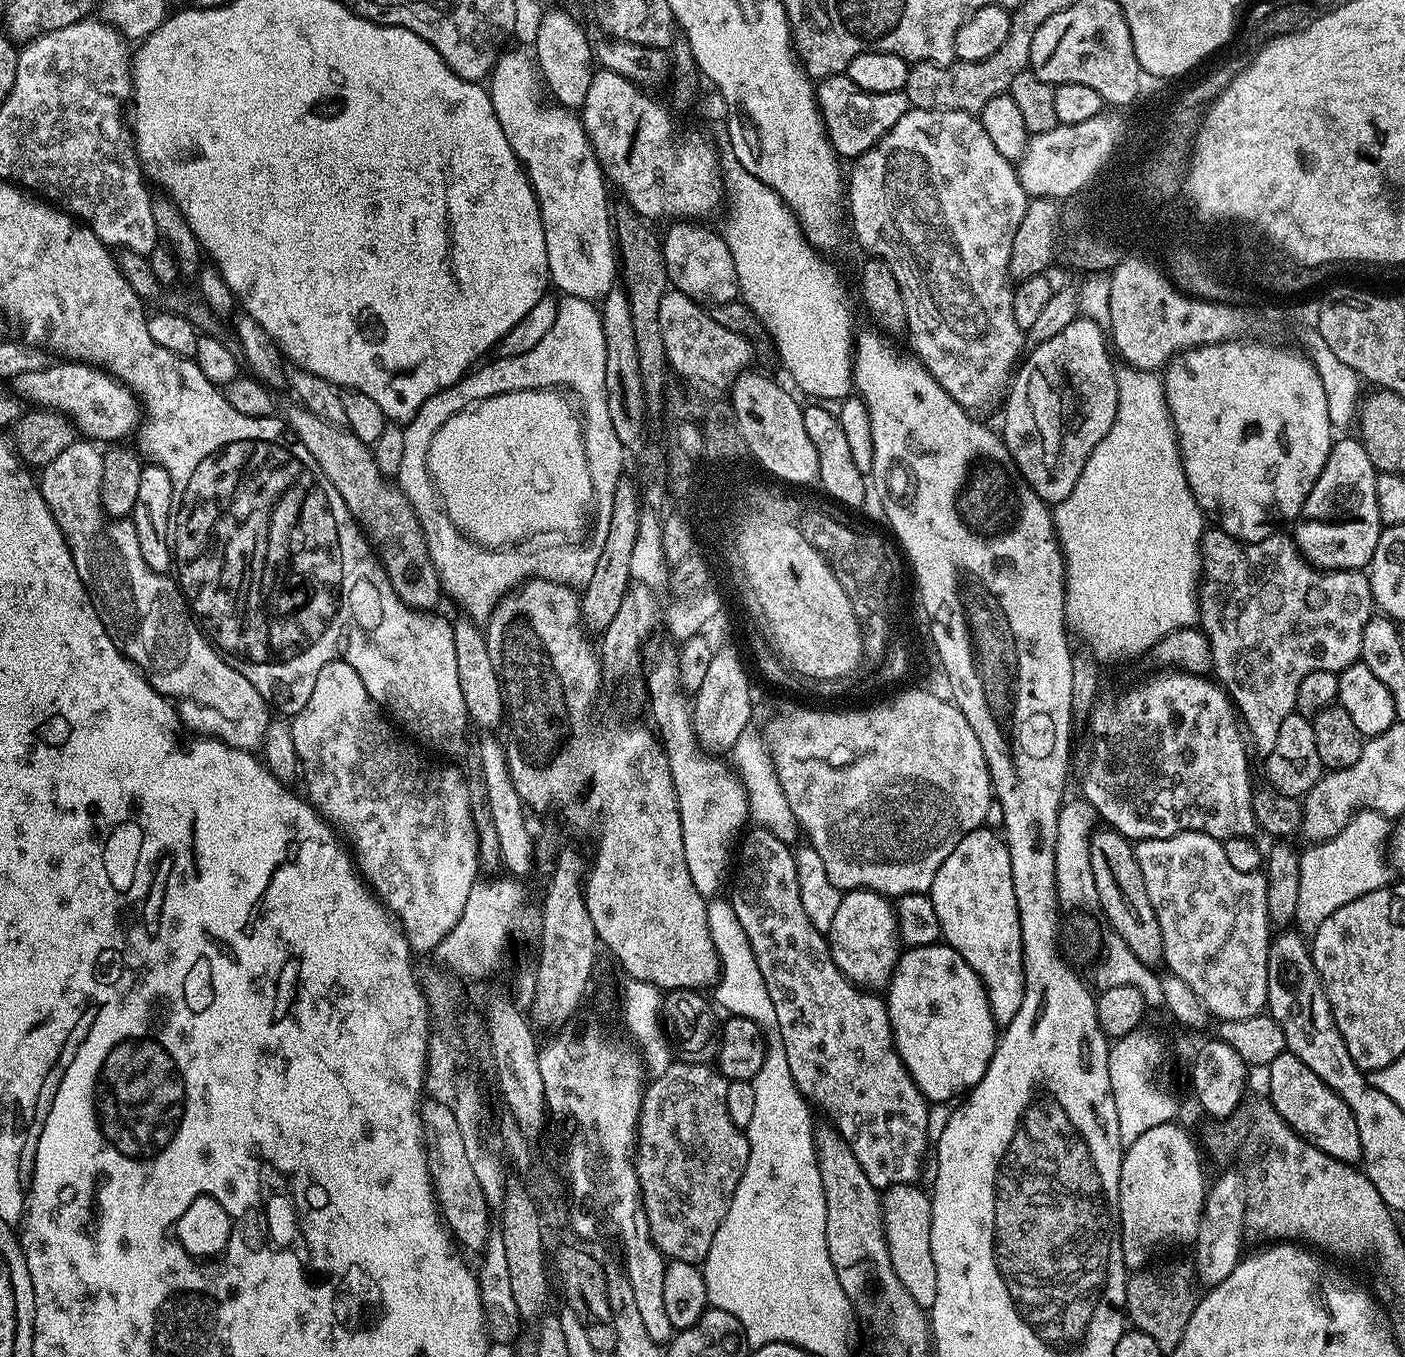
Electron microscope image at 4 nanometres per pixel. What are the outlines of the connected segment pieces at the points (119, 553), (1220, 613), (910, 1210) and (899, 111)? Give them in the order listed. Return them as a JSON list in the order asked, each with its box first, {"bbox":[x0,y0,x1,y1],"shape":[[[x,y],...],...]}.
[{"bbox":[38,442,270,749],"shape":[[[92,442],[66,446],[66,450],[62,450],[62,454],[58,454],[58,458],[54,458],[54,462],[39,473],[38,483],[46,506],[50,506],[54,514],[54,522],[58,522],[58,530],[62,530],[62,538],[74,558],[74,566],[78,566],[78,578],[82,578],[94,602],[94,610],[98,610],[98,618],[102,618],[102,626],[106,626],[106,634],[110,634],[114,646],[118,646],[120,653],[145,676],[154,690],[158,690],[158,694],[175,702],[185,729],[235,748],[259,749],[270,719],[270,705],[208,643],[208,637],[194,619],[179,583],[171,575],[155,572],[146,566],[131,519],[110,518],[105,512],[100,493],[104,457],[101,449],[96,448],[99,447]]]},{"bbox":[1198,526,1374,758],"shape":[[[1219,526],[1205,527],[1200,539],[1200,579],[1198,581],[1198,627],[1208,638],[1208,645],[1212,651],[1212,672],[1215,679],[1219,681],[1225,692],[1228,693],[1247,735],[1250,744],[1260,751],[1260,756],[1267,758],[1270,750],[1274,750],[1274,742],[1278,742],[1278,729],[1282,722],[1292,712],[1296,711],[1296,698],[1298,686],[1302,686],[1302,678],[1314,670],[1326,670],[1339,674],[1346,666],[1357,663],[1360,660],[1360,647],[1362,646],[1362,630],[1366,628],[1366,622],[1374,614],[1372,603],[1372,591],[1367,575],[1363,571],[1354,572],[1326,572],[1313,568],[1300,554],[1296,547],[1295,539],[1291,535],[1280,536],[1273,534],[1264,540],[1245,542],[1236,540],[1229,534],[1223,532]]]},{"bbox":[881,1184,937,1310],"shape":[[[895,1184],[881,1193],[884,1237],[895,1277],[920,1308],[930,1310],[937,1293],[937,1271],[930,1254],[931,1197],[917,1185]]]},{"bbox":[815,74,910,158],"shape":[[[846,74],[826,77],[815,85],[815,90],[816,105],[820,107],[820,117],[824,120],[824,129],[828,131],[828,140],[832,143],[833,153],[841,158],[855,158],[863,152],[869,152],[910,107],[903,92],[867,92],[854,86]]]}]

